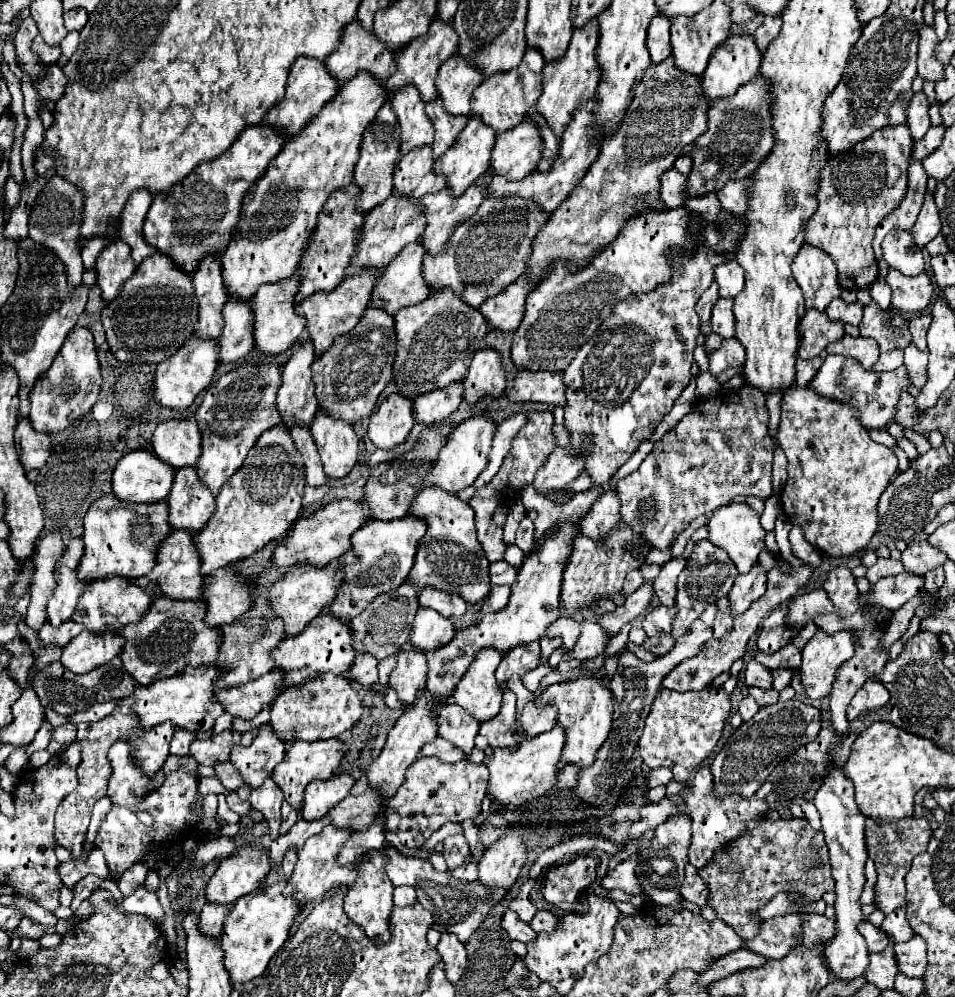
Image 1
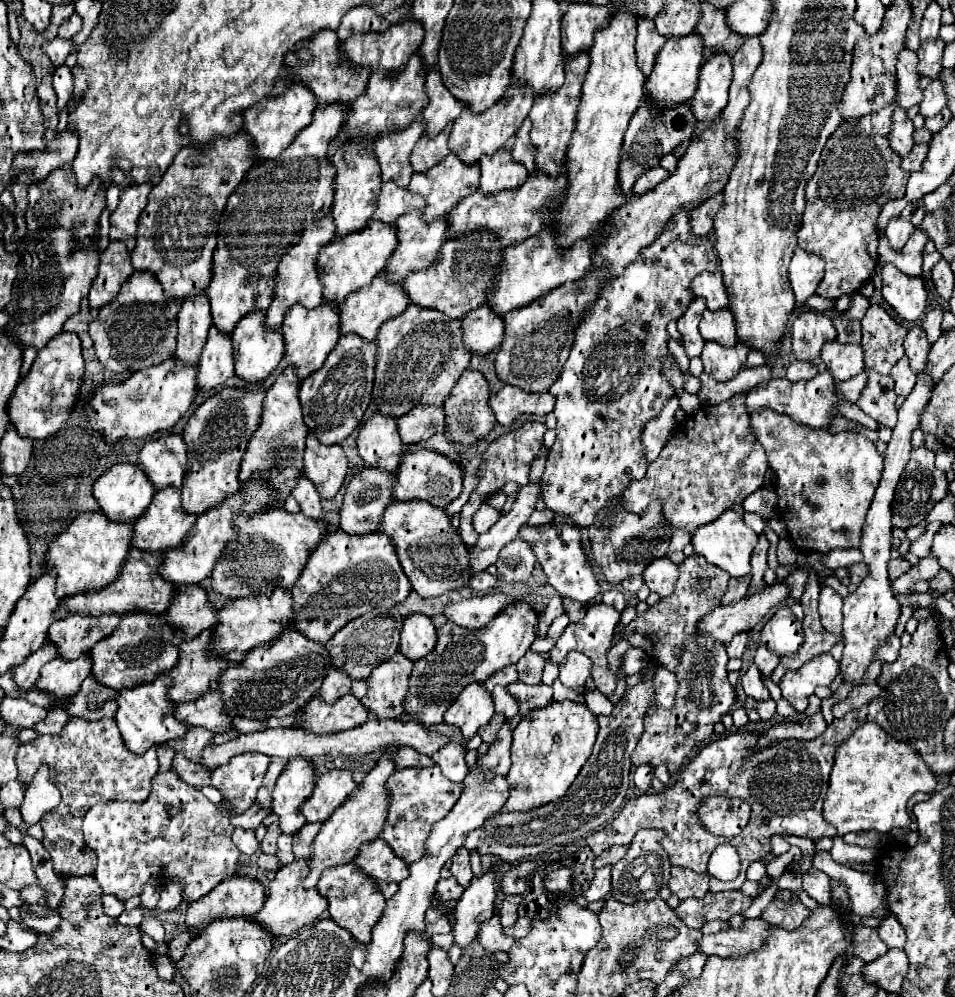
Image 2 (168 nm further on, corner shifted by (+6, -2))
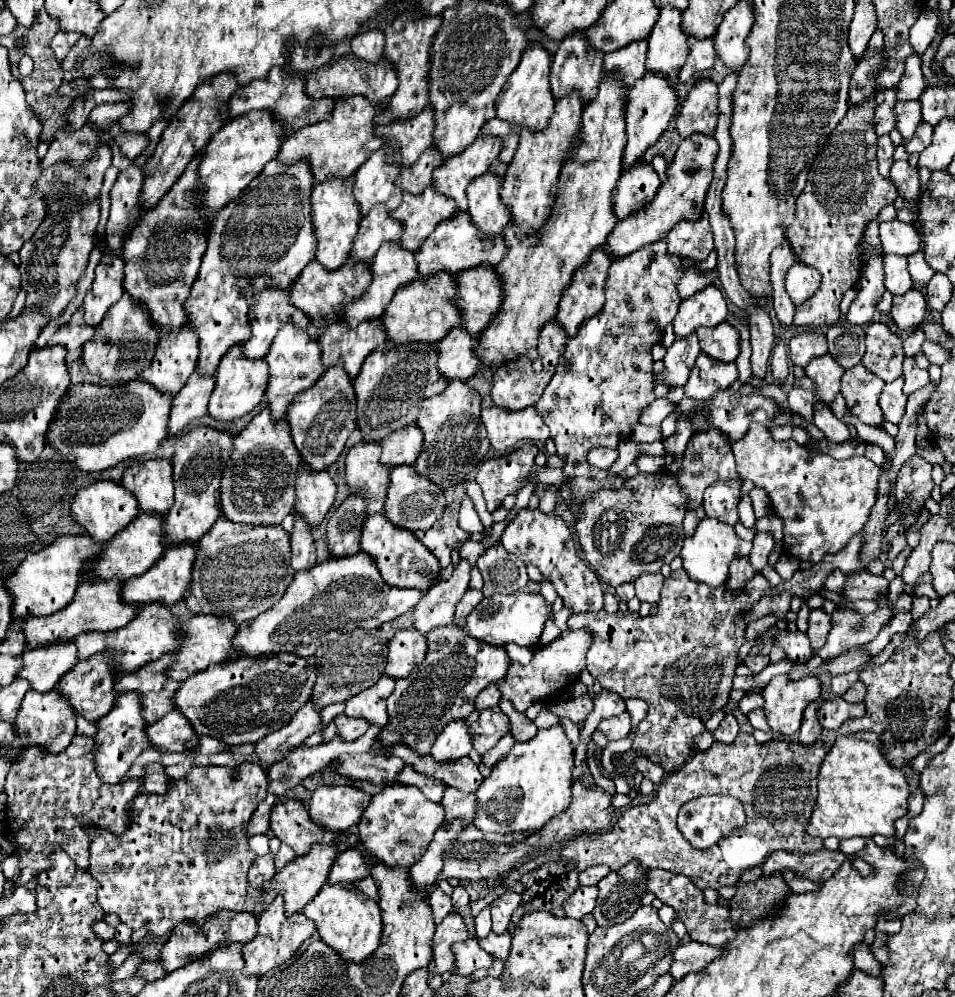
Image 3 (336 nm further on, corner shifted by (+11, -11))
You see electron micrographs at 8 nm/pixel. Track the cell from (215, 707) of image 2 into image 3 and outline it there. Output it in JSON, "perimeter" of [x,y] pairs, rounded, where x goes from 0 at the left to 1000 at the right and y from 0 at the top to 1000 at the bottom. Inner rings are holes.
{"perimeter":[[[185,711],[177,713],[173,719],[154,729],[154,741],[158,741],[158,749],[169,755],[192,755],[194,743],[202,737],[202,729]]]}

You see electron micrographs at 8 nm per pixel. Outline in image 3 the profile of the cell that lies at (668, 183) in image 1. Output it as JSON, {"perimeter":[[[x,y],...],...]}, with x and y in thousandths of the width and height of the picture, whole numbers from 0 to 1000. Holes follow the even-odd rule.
{"perimeter":[[[669,161],[661,170],[652,172],[652,176],[642,192],[644,218],[650,222],[657,216],[669,212],[669,208],[675,208],[677,204],[682,204],[690,186],[692,186],[692,182],[690,182],[688,174],[675,161]]]}

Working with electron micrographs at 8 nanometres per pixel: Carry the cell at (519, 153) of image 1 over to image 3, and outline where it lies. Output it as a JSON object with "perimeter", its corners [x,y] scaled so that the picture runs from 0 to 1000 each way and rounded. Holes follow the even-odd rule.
{"perimeter":[[[516,174],[504,176],[489,188],[491,200],[491,218],[493,224],[506,234],[510,240],[518,240],[527,236],[529,226],[535,222],[533,210],[523,200],[525,180]]]}

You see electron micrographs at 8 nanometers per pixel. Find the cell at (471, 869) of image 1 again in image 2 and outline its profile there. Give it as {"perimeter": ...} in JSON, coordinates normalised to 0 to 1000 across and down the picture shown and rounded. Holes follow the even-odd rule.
{"perimeter":[[[467,881],[467,883],[459,883],[457,895],[461,897],[463,903],[480,903],[486,895],[486,891],[477,885],[477,881]]]}

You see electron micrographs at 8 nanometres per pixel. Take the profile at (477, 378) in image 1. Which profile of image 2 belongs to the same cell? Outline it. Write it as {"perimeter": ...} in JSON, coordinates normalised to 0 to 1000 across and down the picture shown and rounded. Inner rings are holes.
{"perimeter":[[[492,369],[486,371],[482,381],[477,383],[477,387],[473,389],[471,397],[465,403],[467,425],[469,425],[469,433],[471,433],[473,441],[482,443],[484,447],[490,447],[490,445],[496,445],[498,441],[511,437],[511,433],[515,431],[515,427],[519,423],[519,419],[515,415],[515,409],[511,407],[511,399],[513,399],[511,383],[505,377],[505,373],[492,371]]]}

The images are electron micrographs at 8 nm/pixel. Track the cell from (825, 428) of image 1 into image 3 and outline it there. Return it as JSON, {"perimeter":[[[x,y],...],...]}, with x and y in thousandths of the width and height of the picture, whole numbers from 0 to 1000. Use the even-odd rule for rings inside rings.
{"perimeter":[[[786,426],[782,436],[774,440],[765,450],[770,456],[774,478],[788,482],[793,488],[803,492],[809,515],[820,523],[822,553],[832,561],[858,565],[866,555],[879,555],[889,545],[889,541],[904,531],[904,525],[908,525],[908,517],[912,515],[912,509],[918,501],[920,484],[920,468],[908,458],[902,456],[876,462],[864,454],[851,454],[845,448],[835,446],[830,440],[812,442],[805,430],[795,426]]]}

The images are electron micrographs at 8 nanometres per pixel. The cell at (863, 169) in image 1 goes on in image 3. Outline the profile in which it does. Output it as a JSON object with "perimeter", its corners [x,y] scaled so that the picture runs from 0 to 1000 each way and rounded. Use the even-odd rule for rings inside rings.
{"perimeter":[[[908,99],[908,103],[889,107],[887,115],[879,121],[879,127],[874,127],[874,131],[868,135],[866,145],[851,161],[845,186],[839,192],[837,200],[832,202],[832,224],[824,228],[822,238],[826,240],[828,250],[835,256],[835,260],[847,268],[853,268],[860,274],[860,288],[849,300],[845,300],[845,304],[839,304],[832,310],[830,326],[843,326],[843,328],[845,326],[874,326],[879,322],[881,298],[887,290],[895,288],[904,272],[904,262],[899,258],[899,244],[904,240],[906,226],[910,224],[910,220],[920,216],[920,212],[927,206],[933,206],[939,200],[939,190],[933,184],[933,180],[923,178],[918,174],[918,159],[916,159],[918,135],[914,129],[914,109],[916,109],[914,99]]]}

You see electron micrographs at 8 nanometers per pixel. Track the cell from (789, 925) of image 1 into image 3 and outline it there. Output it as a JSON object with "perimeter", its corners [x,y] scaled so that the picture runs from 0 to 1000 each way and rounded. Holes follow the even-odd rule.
{"perimeter":[[[721,944],[713,950],[707,952],[705,958],[705,966],[701,970],[701,978],[707,980],[709,984],[715,982],[719,976],[726,974],[734,974],[736,970],[740,970],[749,960],[753,960],[757,956],[755,950],[740,950],[736,946],[728,946]]]}

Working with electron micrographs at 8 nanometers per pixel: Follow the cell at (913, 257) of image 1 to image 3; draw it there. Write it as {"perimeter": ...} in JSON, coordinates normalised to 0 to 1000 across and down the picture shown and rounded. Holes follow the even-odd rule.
{"perimeter":[[[941,220],[925,222],[920,226],[920,238],[923,238],[927,254],[952,258],[962,252],[964,238],[960,238],[960,232],[958,228],[954,228],[954,224],[946,224]]]}

